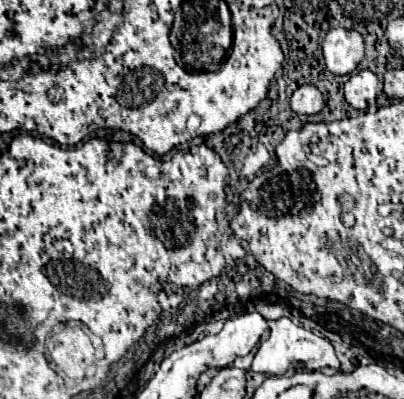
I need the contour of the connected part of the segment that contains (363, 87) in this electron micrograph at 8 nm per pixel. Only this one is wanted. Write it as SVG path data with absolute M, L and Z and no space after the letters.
M360 70L354 72L348 82L344 84L344 94L346 102L354 106L356 110L366 110L382 90L376 74L372 70Z

